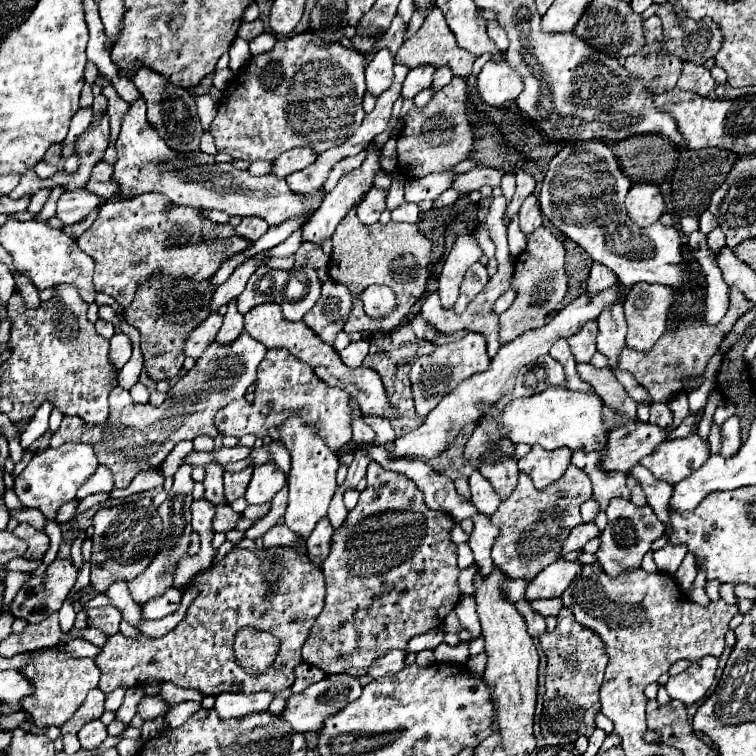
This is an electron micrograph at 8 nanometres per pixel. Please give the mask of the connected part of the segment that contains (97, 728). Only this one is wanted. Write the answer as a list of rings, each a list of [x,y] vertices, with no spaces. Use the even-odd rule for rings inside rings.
[[[94,720],[94,722],[88,722],[82,726],[82,730],[78,732],[78,738],[80,738],[80,744],[82,748],[86,750],[92,750],[96,746],[100,746],[104,740],[106,740],[106,726],[100,722],[100,720]]]

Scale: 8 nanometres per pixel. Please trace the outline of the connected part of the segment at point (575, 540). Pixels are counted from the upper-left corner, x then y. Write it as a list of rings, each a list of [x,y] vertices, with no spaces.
[[[588,522],[588,524],[580,524],[576,528],[572,528],[568,540],[564,542],[564,548],[560,552],[560,558],[564,558],[568,552],[574,552],[574,550],[582,550],[586,546],[586,542],[590,542],[592,538],[596,538],[600,534],[598,526],[594,522]]]

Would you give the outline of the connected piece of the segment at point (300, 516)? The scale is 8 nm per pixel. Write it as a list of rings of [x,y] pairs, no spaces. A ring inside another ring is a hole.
[[[290,416],[280,430],[280,436],[292,456],[292,472],[288,474],[290,486],[290,500],[286,510],[286,526],[296,532],[300,538],[308,538],[312,528],[326,518],[328,504],[336,492],[336,470],[338,470],[338,456],[316,436],[314,428],[308,428],[300,416]]]

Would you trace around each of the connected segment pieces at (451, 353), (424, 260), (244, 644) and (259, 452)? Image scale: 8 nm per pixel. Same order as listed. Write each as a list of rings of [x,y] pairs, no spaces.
[[[470,332],[466,334],[462,340],[446,344],[446,346],[438,346],[432,354],[418,358],[412,368],[410,368],[410,382],[412,382],[412,394],[414,394],[414,408],[416,408],[416,416],[420,420],[424,420],[428,416],[428,412],[432,408],[436,408],[436,404],[450,394],[462,380],[484,372],[490,366],[490,358],[486,354],[486,340],[484,336]]]
[[[357,205],[342,218],[338,224],[334,236],[332,236],[332,256],[328,262],[328,274],[334,282],[346,284],[352,294],[360,296],[370,284],[388,284],[398,294],[398,308],[390,314],[390,318],[372,320],[368,318],[360,306],[360,300],[354,300],[354,310],[348,318],[348,324],[344,326],[344,332],[390,332],[402,324],[402,320],[410,314],[410,308],[418,302],[418,298],[426,290],[428,282],[428,262],[430,262],[430,250],[432,242],[420,234],[416,224],[400,224],[400,222],[388,222],[388,224],[362,224],[358,220]]]
[[[240,628],[234,640],[236,662],[252,674],[264,674],[273,665],[279,640],[268,632],[256,628]]]
[[[262,446],[262,448],[254,448],[252,452],[250,452],[250,462],[252,462],[252,466],[260,466],[260,464],[268,464],[268,462],[272,462],[272,454],[270,454],[270,450],[266,450],[266,446]]]

